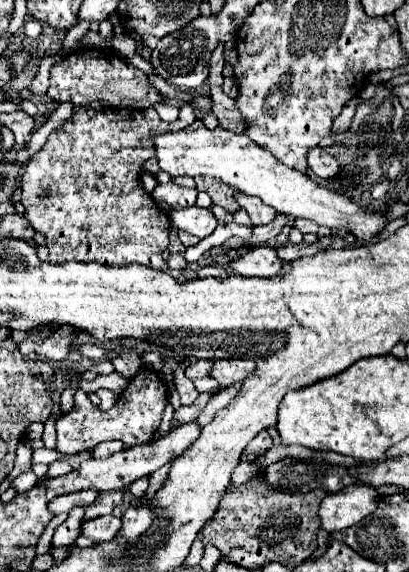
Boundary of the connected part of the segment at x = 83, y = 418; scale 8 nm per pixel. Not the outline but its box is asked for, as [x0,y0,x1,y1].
[57,369,167,453]

